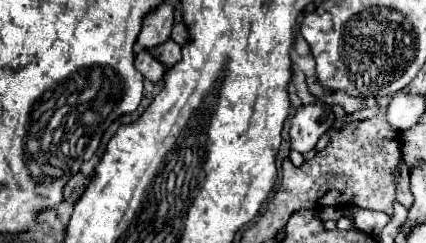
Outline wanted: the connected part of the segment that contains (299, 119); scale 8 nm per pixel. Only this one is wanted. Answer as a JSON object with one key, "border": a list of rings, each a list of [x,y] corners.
{"border":[[[302,105],[298,113],[292,117],[290,127],[290,139],[292,149],[298,153],[312,151],[320,139],[322,133],[326,133],[332,125],[334,115],[326,111],[322,105]]]}

